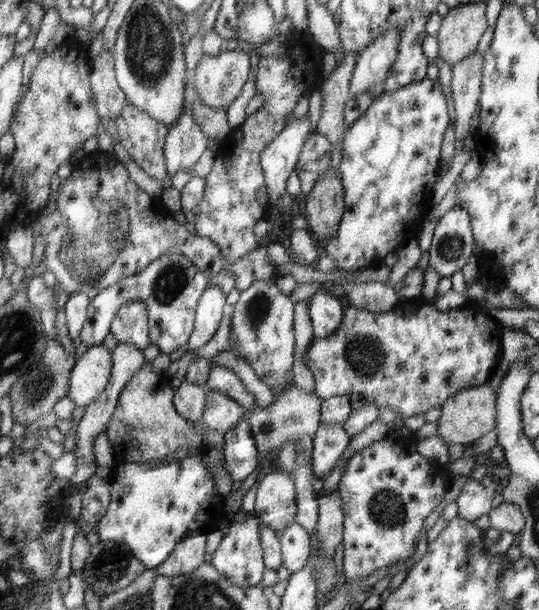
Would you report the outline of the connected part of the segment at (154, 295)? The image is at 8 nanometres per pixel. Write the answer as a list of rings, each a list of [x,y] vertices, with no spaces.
[[[167,252],[153,260],[144,270],[135,275],[120,279],[113,287],[107,288],[94,296],[87,305],[87,321],[83,324],[79,339],[88,344],[102,345],[112,331],[113,320],[125,302],[142,301],[146,303],[149,318],[149,337],[156,344],[159,352],[170,354],[189,342],[188,336],[193,334],[194,316],[201,296],[209,286],[210,278],[180,252]]]

